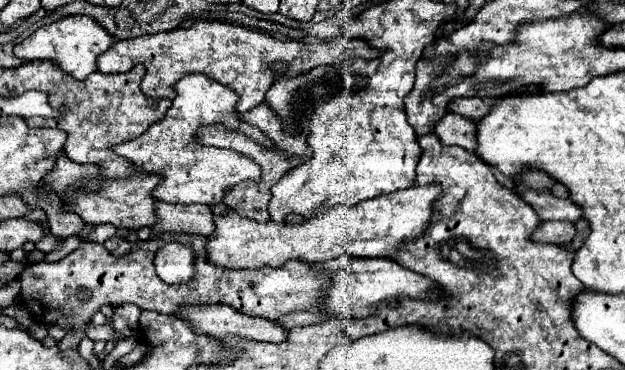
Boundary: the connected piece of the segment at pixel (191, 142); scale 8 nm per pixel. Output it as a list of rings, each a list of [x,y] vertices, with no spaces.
[[[188,74],[182,80],[174,84],[176,98],[172,100],[172,108],[168,110],[166,118],[152,124],[142,136],[136,140],[124,142],[116,146],[116,154],[128,158],[132,164],[142,168],[144,172],[156,172],[164,176],[164,182],[154,188],[154,198],[160,202],[182,202],[182,204],[220,204],[226,190],[242,180],[262,180],[262,168],[252,162],[252,158],[242,156],[234,150],[222,150],[222,148],[210,148],[198,142],[198,130],[200,126],[216,126],[222,124],[230,130],[242,132],[250,136],[254,142],[258,142],[264,148],[274,148],[272,140],[260,132],[260,128],[246,124],[240,120],[240,112],[236,110],[236,104],[240,96],[226,88],[224,84],[210,80],[204,74]]]

